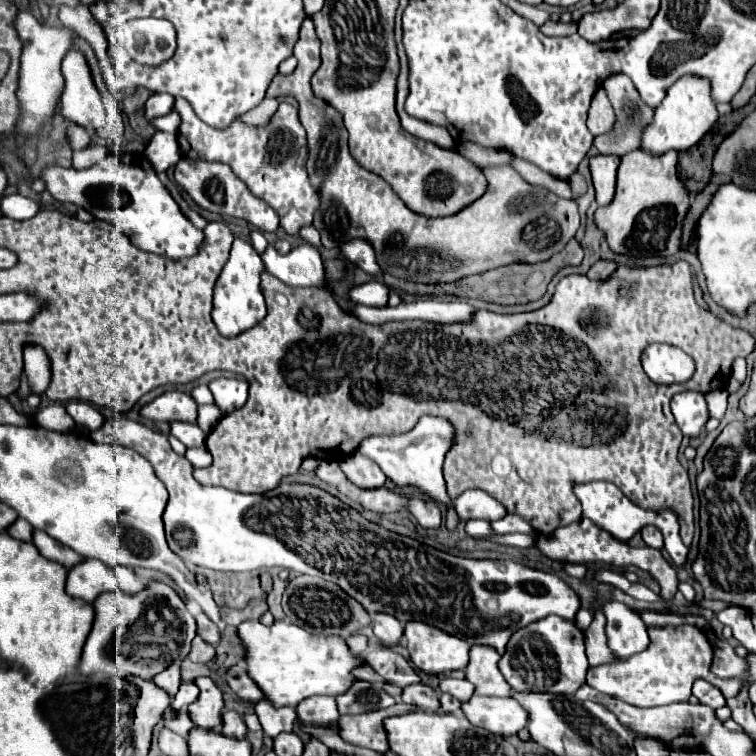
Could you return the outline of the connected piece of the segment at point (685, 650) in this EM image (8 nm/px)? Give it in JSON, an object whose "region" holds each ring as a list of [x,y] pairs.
{"region":[[[690,624],[650,628],[648,650],[636,654],[634,658],[628,658],[628,662],[614,662],[598,668],[588,668],[586,682],[602,694],[608,694],[612,698],[640,708],[688,702],[688,698],[692,696],[692,684],[698,678],[716,686],[724,694],[724,698],[732,698],[734,694],[738,694],[740,684],[736,680],[714,678],[714,674],[710,674],[710,658],[712,646],[700,628]]]}

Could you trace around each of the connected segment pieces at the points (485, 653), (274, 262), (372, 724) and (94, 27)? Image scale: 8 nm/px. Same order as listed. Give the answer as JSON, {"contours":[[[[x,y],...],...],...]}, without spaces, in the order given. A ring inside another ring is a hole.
{"contours":[[[[474,644],[470,650],[470,662],[466,666],[466,680],[470,680],[476,690],[474,694],[484,696],[510,696],[510,686],[498,670],[500,654],[490,646]]],[[[302,242],[290,254],[282,256],[272,244],[262,252],[266,270],[290,286],[316,286],[324,280],[323,260],[318,249]]],[[[396,704],[396,706],[390,706],[390,710],[366,712],[366,714],[358,714],[358,716],[340,716],[336,726],[340,730],[342,740],[346,740],[354,746],[364,746],[364,748],[384,754],[388,750],[388,742],[386,742],[386,732],[382,730],[382,720],[386,716],[406,714],[410,710],[414,710],[414,708],[408,704],[404,704],[404,706]]],[[[78,4],[78,6],[60,6],[60,22],[72,30],[76,30],[90,46],[92,50],[98,54],[98,62],[100,66],[108,64],[110,62],[110,56],[108,56],[108,40],[102,32],[102,28],[98,26],[98,22],[92,18],[88,6],[84,4]]]]}

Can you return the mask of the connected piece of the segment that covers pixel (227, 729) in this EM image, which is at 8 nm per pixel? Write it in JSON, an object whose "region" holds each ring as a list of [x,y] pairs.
{"region":[[[224,712],[222,714],[222,734],[230,738],[244,738],[246,736],[246,724],[238,712]]]}

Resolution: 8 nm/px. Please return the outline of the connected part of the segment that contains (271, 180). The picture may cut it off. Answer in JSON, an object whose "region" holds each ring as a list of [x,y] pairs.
{"region":[[[176,98],[174,108],[180,114],[178,144],[181,157],[226,162],[236,174],[240,174],[242,182],[252,190],[254,196],[264,198],[264,202],[278,212],[280,226],[292,236],[296,236],[302,226],[312,222],[320,204],[320,192],[310,184],[308,178],[306,130],[300,124],[298,110],[292,104],[282,102],[268,126],[258,128],[234,120],[226,130],[216,130],[204,124],[194,114],[192,106],[182,98]]]}

